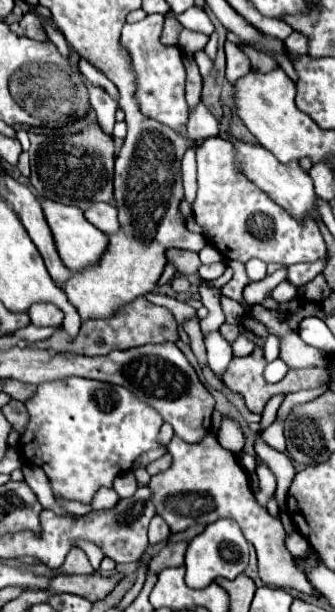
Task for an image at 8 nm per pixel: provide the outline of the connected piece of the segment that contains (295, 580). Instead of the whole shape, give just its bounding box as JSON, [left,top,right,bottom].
[149,434,319,596]

